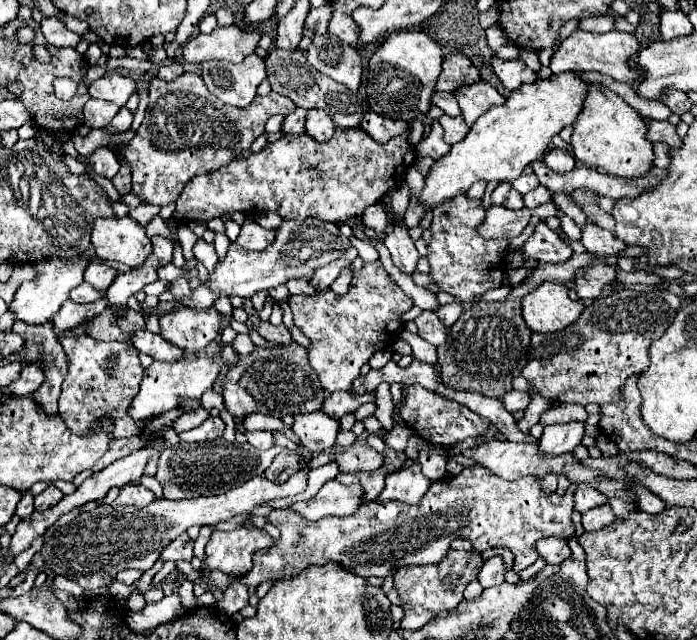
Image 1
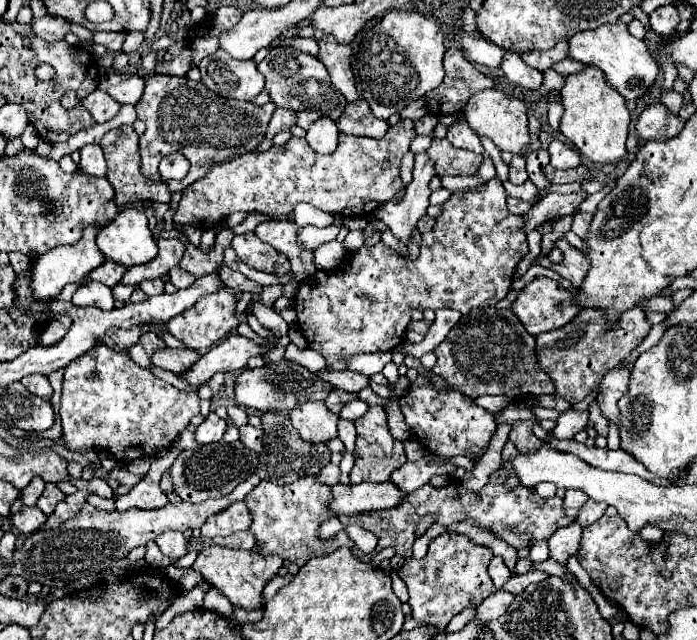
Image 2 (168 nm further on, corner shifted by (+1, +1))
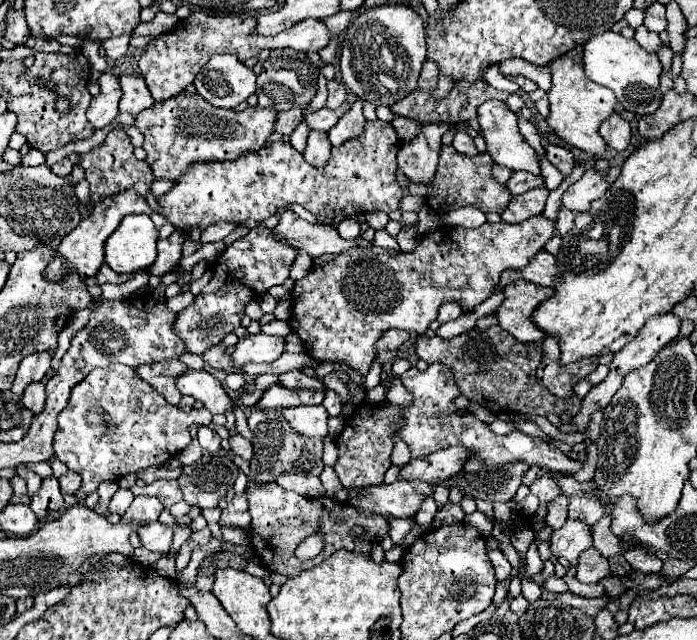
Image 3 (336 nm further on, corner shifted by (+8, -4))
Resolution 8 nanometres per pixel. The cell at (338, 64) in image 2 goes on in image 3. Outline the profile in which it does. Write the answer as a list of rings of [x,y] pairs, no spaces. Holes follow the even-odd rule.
[[[338,80],[328,82],[328,100],[326,108],[338,108],[340,104],[346,102],[346,88]]]

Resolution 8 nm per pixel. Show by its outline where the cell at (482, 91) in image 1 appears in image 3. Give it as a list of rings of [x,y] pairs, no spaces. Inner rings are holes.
[[[488,100],[478,108],[478,122],[482,126],[482,134],[486,138],[486,148],[488,154],[492,156],[492,160],[496,164],[502,164],[506,168],[510,168],[512,172],[524,170],[530,172],[534,176],[540,176],[540,164],[538,164],[538,154],[534,152],[534,148],[522,138],[518,124],[516,124],[516,114],[512,110],[506,108],[504,102],[498,100]]]

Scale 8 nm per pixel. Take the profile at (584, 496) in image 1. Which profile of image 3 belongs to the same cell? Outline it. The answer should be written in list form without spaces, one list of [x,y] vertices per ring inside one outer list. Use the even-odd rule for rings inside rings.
[[[558,496],[548,504],[548,516],[546,516],[546,524],[556,530],[560,528],[568,518],[568,498],[566,496]]]

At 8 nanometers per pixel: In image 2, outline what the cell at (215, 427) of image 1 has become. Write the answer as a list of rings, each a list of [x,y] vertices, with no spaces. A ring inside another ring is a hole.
[[[209,413],[205,417],[205,421],[195,429],[195,441],[199,445],[217,443],[217,441],[221,441],[221,437],[225,433],[225,427],[227,427],[227,423],[221,417],[217,417],[215,413]]]

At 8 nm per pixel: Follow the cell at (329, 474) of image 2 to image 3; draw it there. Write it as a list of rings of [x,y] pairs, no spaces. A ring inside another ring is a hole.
[[[282,474],[274,480],[278,486],[292,490],[300,496],[322,496],[324,488],[318,476],[302,476],[302,474]]]

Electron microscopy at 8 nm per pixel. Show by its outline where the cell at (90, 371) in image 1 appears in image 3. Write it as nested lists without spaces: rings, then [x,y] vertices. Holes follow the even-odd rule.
[[[110,364],[108,368],[92,370],[78,386],[74,386],[68,406],[58,416],[58,432],[54,436],[54,452],[72,472],[82,476],[82,490],[78,498],[84,498],[90,492],[96,492],[100,482],[118,480],[130,472],[144,470],[150,466],[162,466],[168,462],[176,452],[184,450],[190,442],[190,426],[208,426],[212,422],[212,414],[206,408],[184,412],[178,406],[172,406],[158,394],[148,382],[144,382],[134,368],[124,364]]]

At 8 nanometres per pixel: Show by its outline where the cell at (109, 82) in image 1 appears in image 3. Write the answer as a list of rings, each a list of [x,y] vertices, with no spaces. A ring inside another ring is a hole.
[[[120,76],[122,82],[122,98],[120,98],[120,112],[138,114],[154,104],[154,98],[150,96],[150,90],[146,82],[142,82],[142,76]]]

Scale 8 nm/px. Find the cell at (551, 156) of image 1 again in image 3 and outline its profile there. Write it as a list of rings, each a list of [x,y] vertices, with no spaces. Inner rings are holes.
[[[550,144],[550,146],[546,148],[546,156],[548,156],[548,160],[550,160],[564,176],[568,176],[568,174],[572,172],[572,168],[574,168],[574,156],[572,156],[570,150],[566,150],[566,148],[562,148],[562,146]]]

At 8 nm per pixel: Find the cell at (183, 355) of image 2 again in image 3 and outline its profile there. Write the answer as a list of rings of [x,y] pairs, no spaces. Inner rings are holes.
[[[188,370],[184,376],[178,378],[176,386],[182,394],[188,394],[188,396],[194,396],[196,400],[200,400],[210,414],[226,414],[226,412],[234,410],[232,408],[234,404],[228,398],[228,394],[224,392],[220,380],[206,370],[202,370],[202,372]]]

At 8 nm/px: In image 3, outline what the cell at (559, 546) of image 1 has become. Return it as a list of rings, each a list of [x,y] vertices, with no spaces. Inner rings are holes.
[[[566,520],[566,524],[552,532],[550,548],[558,560],[566,560],[576,566],[578,554],[592,546],[590,528],[578,520]]]

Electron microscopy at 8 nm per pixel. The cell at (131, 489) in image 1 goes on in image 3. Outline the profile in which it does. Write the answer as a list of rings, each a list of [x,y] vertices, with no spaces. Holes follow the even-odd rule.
[[[136,496],[134,502],[128,506],[126,514],[122,516],[124,522],[150,522],[158,520],[162,512],[162,502],[154,496]]]

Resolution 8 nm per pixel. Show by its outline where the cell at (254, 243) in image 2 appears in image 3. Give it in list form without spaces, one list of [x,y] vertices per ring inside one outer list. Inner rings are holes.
[[[260,226],[250,230],[242,240],[230,244],[214,262],[212,262],[212,280],[196,296],[196,300],[180,312],[174,328],[180,338],[186,342],[188,352],[202,354],[210,346],[216,346],[228,336],[234,328],[240,326],[244,308],[250,300],[260,298],[272,286],[284,284],[290,274],[290,266],[296,258],[294,246],[278,238],[272,228]],[[246,288],[246,290],[244,290]]]

